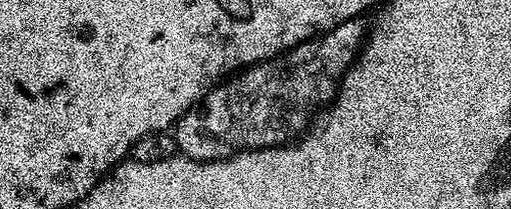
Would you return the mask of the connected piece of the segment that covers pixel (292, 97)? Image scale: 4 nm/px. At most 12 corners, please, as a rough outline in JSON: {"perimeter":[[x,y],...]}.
{"perimeter":[[363,17],[230,76],[176,121],[214,163],[287,145],[337,90]]}

